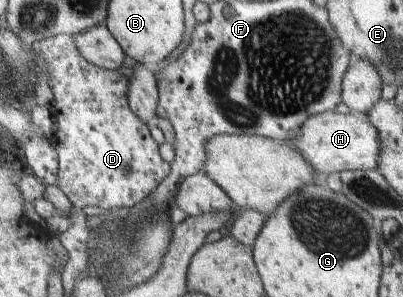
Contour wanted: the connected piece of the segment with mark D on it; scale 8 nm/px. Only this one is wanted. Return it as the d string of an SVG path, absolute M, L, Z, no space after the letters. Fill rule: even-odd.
M60 34L40 40L33 49L47 62L49 85L54 96L50 108L57 125L53 140L54 149L59 157L58 187L77 208L96 217L104 217L111 209L133 207L141 203L152 191L163 187L170 177L172 165L162 157L160 145L153 139L149 126L132 111L130 105L130 79L117 71L98 67L81 54L76 37Z

